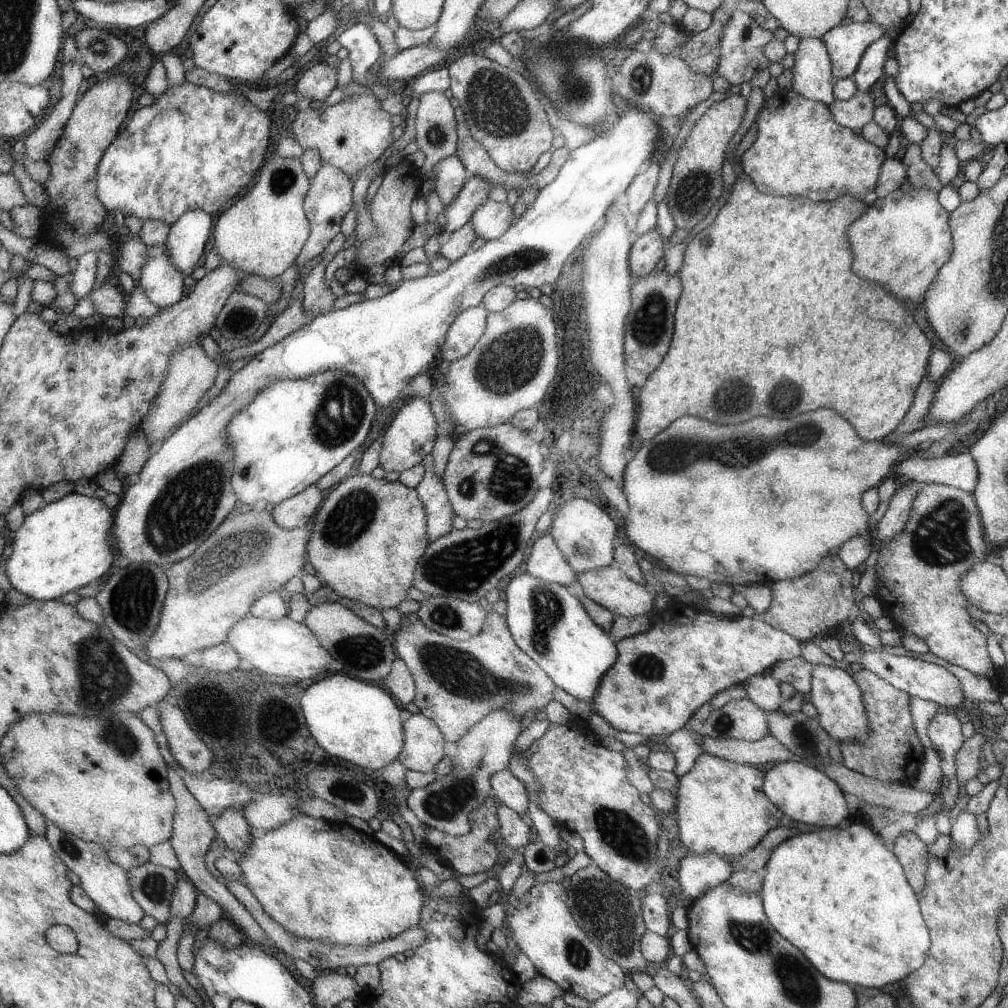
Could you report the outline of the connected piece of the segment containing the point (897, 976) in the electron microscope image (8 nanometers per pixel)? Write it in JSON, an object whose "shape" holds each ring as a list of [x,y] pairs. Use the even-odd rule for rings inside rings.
{"shape":[[[852,823],[847,828],[822,827],[817,832],[798,833],[782,841],[782,844],[772,852],[772,856],[770,856],[770,860],[768,860],[764,869],[766,874],[763,876],[764,885],[760,892],[764,902],[765,913],[768,915],[770,922],[773,923],[778,934],[789,939],[794,946],[798,947],[802,951],[802,954],[805,954],[806,958],[826,978],[864,988],[882,988],[886,984],[892,984],[892,982],[905,979],[910,973],[913,973],[922,964],[925,964],[926,958],[929,957],[931,939],[929,927],[922,914],[921,902],[917,898],[917,893],[913,889],[913,885],[908,884],[909,880],[906,880],[907,876],[904,876],[905,867],[902,866],[900,859],[896,858],[882,844],[882,840],[870,828],[866,828],[862,824]]]}

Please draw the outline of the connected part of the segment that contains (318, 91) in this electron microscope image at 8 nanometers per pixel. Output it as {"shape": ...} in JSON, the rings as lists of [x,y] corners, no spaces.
{"shape":[[[325,63],[316,64],[302,72],[296,82],[296,95],[299,98],[312,98],[318,105],[336,88],[336,80],[336,67]]]}

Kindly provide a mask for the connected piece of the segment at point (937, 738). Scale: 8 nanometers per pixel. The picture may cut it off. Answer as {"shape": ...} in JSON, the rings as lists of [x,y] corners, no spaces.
{"shape":[[[942,709],[930,719],[927,730],[933,747],[939,754],[942,774],[945,778],[956,776],[956,752],[966,740],[962,734],[962,722],[956,720],[954,714],[947,714]]]}

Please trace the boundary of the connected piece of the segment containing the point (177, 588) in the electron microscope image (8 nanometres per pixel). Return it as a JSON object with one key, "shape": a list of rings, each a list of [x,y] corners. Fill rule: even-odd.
{"shape":[[[235,509],[194,553],[167,570],[170,588],[162,607],[158,628],[150,642],[146,642],[144,652],[156,661],[160,658],[184,658],[192,652],[225,642],[230,628],[242,616],[249,614],[258,598],[275,590],[283,590],[282,587],[290,582],[290,578],[302,574],[306,566],[310,566],[308,546],[310,538],[314,536],[313,530],[313,523],[293,529],[282,528],[274,522],[271,512],[266,509],[246,513],[236,512]]]}

